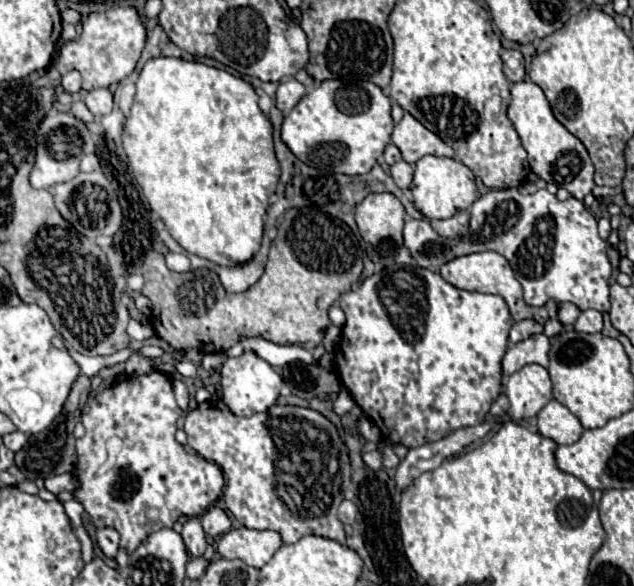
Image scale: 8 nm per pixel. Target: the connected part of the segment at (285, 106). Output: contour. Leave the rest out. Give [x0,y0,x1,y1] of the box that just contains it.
[276,78,306,114]

